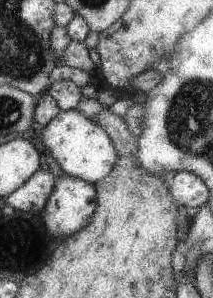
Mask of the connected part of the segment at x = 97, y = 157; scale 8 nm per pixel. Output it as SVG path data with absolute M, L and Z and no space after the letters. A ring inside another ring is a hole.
M78 110L61 111L44 130L42 130L42 145L50 151L52 158L69 176L96 184L106 178L120 158L110 136L102 126L90 120Z

